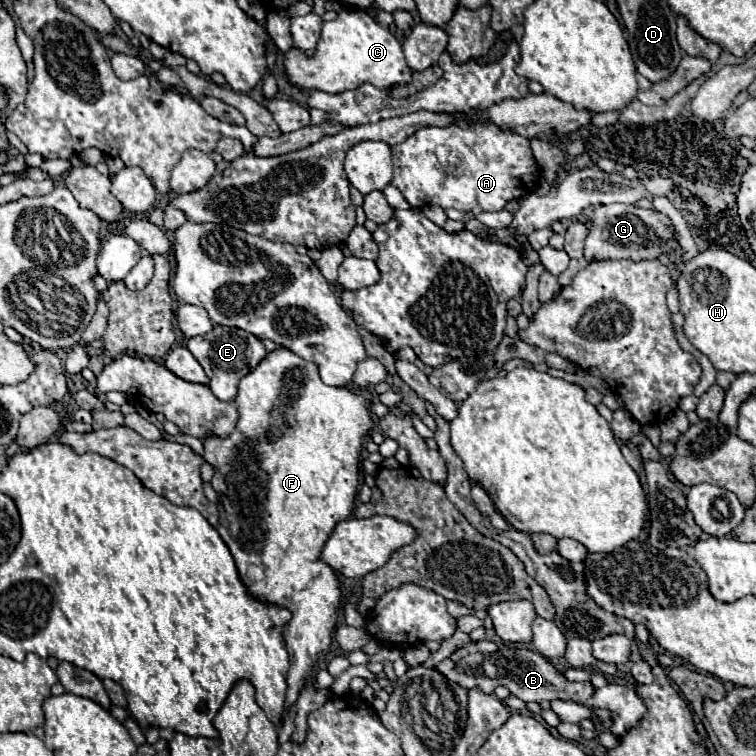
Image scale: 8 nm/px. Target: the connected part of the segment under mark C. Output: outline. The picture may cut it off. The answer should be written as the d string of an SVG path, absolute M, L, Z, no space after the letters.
M342 9L334 21L326 21L312 55L306 55L298 47L290 47L284 53L284 73L294 87L324 93L358 89L366 81L380 89L390 89L390 85L404 85L412 77L402 45L362 9Z

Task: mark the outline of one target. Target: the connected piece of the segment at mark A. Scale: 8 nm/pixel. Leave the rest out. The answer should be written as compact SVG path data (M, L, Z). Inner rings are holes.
M492 121L470 123L464 129L458 125L418 129L406 141L392 147L392 163L392 185L402 191L410 205L438 205L442 209L454 207L474 215L482 211L502 211L508 201L534 193L540 181L530 141L494 125ZM440 145L450 147L448 167L440 165L436 157L436 147Z

